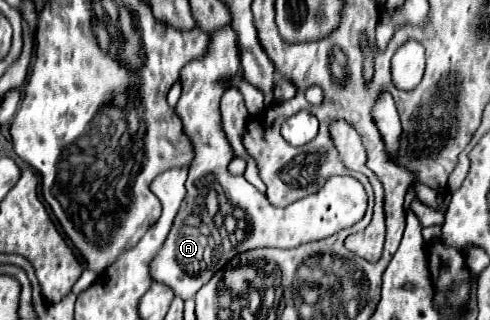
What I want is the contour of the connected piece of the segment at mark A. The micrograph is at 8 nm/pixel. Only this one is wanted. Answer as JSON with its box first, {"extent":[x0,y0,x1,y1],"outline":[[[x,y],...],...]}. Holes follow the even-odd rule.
{"extent":[149,26,367,300],"outline":[[[231,26],[209,32],[209,50],[205,50],[205,58],[187,62],[181,68],[179,80],[183,90],[175,112],[183,122],[185,136],[193,142],[195,156],[189,164],[189,178],[185,184],[187,196],[171,226],[165,246],[161,246],[157,258],[153,258],[153,266],[149,266],[149,274],[153,274],[155,282],[173,288],[173,292],[183,300],[193,298],[195,292],[239,252],[263,246],[297,248],[307,242],[323,240],[357,224],[367,210],[367,194],[361,182],[351,176],[331,176],[319,192],[309,194],[287,208],[275,208],[269,204],[265,194],[257,192],[243,176],[231,176],[227,172],[231,148],[221,130],[219,98],[225,92],[221,80],[237,72],[239,56]],[[221,194],[225,194],[225,198],[217,200],[215,206],[215,198],[209,196]],[[223,200],[227,202],[225,206],[221,206]]]}

